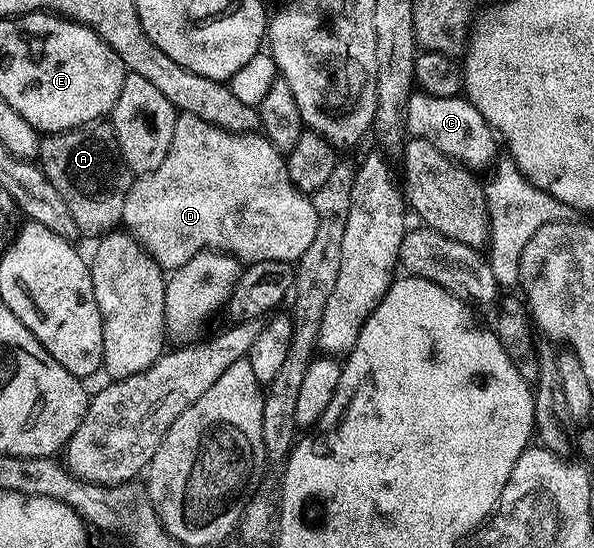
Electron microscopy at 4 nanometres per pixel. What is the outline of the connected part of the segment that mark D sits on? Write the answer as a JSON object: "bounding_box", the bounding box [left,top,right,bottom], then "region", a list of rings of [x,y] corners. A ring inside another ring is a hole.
{"bounding_box":[123,113,318,272],"region":[[[177,113],[170,152],[166,152],[166,160],[154,172],[139,175],[133,181],[126,196],[123,225],[168,272],[203,250],[232,253],[244,264],[266,260],[294,264],[314,244],[318,212],[311,197],[291,183],[285,159],[261,133],[231,134],[214,124],[206,124],[206,120],[198,120],[198,116]]]}

